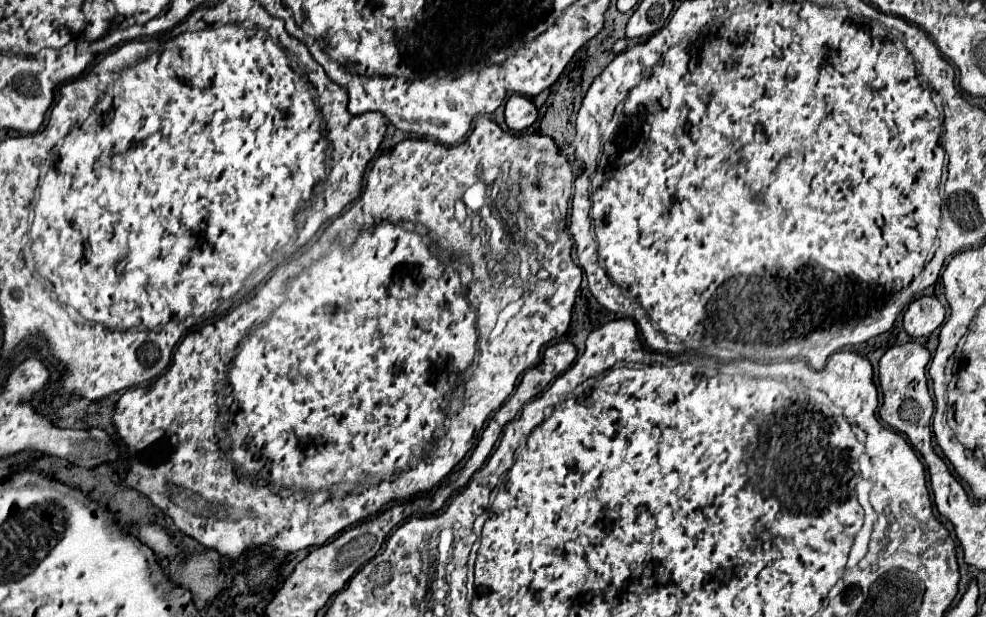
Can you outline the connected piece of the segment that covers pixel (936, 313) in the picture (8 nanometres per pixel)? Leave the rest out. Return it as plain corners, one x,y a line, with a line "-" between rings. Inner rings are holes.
920,297
904,313
904,329
910,337
926,337
944,321
944,307
936,297

